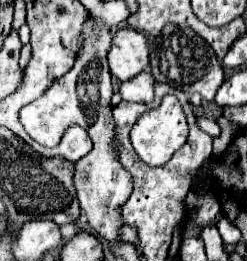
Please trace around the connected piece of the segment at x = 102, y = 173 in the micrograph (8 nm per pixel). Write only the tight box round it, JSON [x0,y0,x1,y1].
[20,17,132,245]

